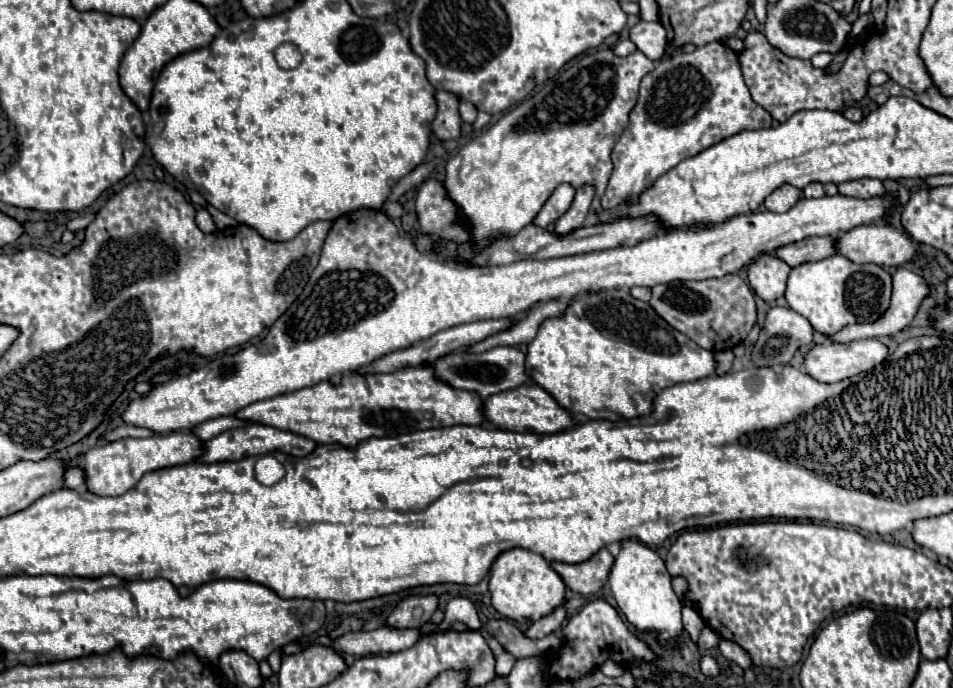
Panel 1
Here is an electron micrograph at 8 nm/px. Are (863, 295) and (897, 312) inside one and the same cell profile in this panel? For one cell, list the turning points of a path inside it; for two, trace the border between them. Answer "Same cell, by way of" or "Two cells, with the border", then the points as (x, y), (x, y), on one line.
Two cells, with the border (826, 336), (842, 330), (845, 326), (874, 322), (877, 318), (882, 317), (883, 312), (890, 306), (892, 294), (891, 272)

